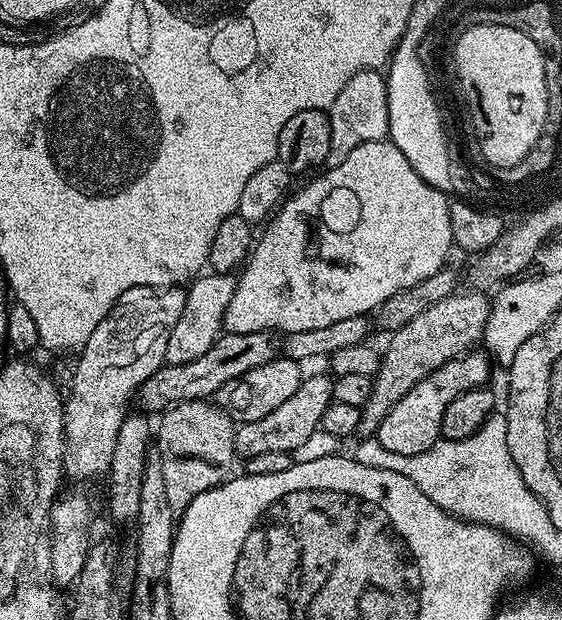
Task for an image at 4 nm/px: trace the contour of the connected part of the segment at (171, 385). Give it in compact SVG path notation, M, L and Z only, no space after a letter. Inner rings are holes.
M224 332L205 351L205 355L180 365L165 363L145 383L141 383L137 390L138 408L147 415L159 415L171 408L180 405L182 401L202 401L214 398L215 393L225 383L243 377L253 367L267 365L276 360L277 341L274 341L270 332L266 333L228 333Z

